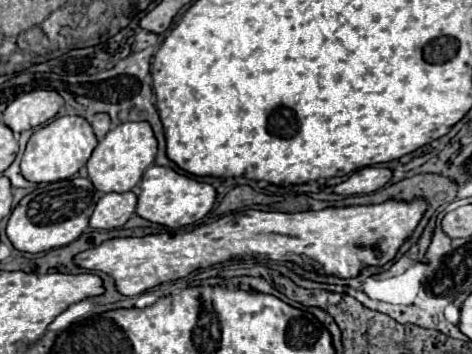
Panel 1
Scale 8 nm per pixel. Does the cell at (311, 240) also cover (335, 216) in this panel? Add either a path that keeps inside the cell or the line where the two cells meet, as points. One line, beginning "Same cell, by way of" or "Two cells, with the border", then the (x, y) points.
Same cell, by way of (330, 231)

